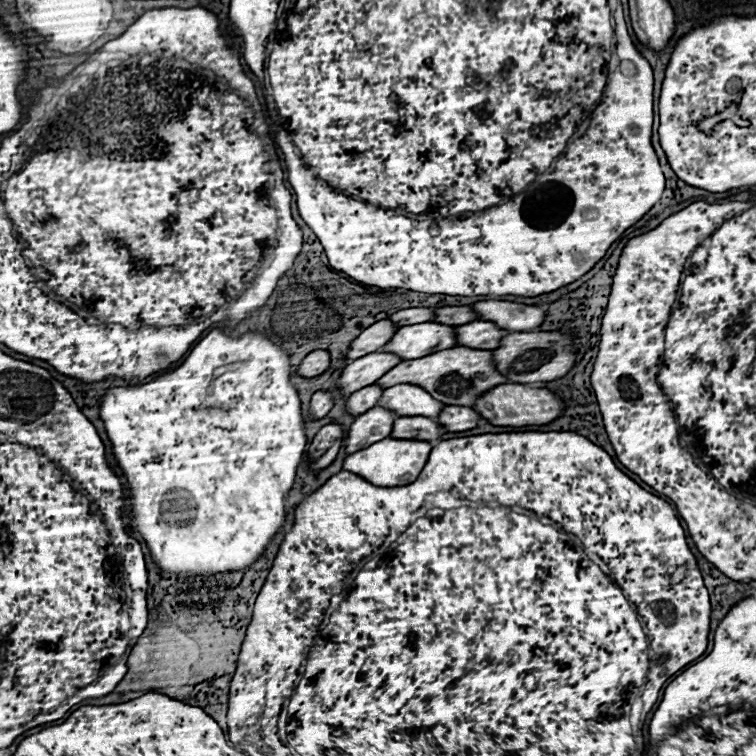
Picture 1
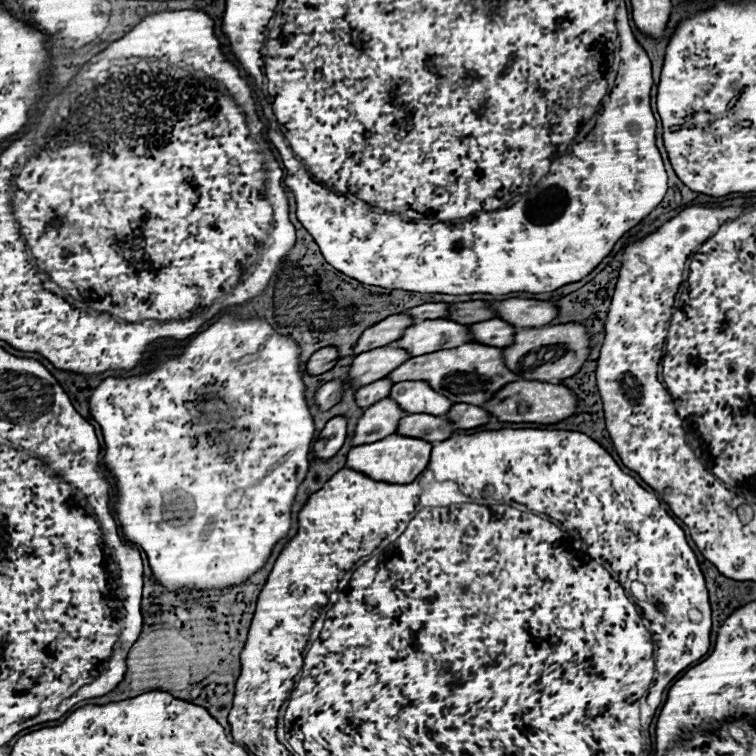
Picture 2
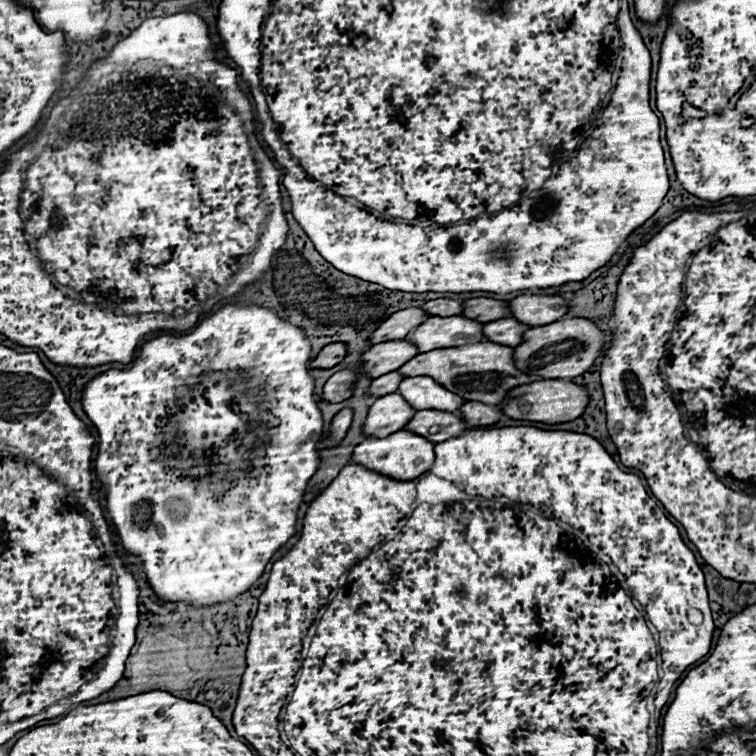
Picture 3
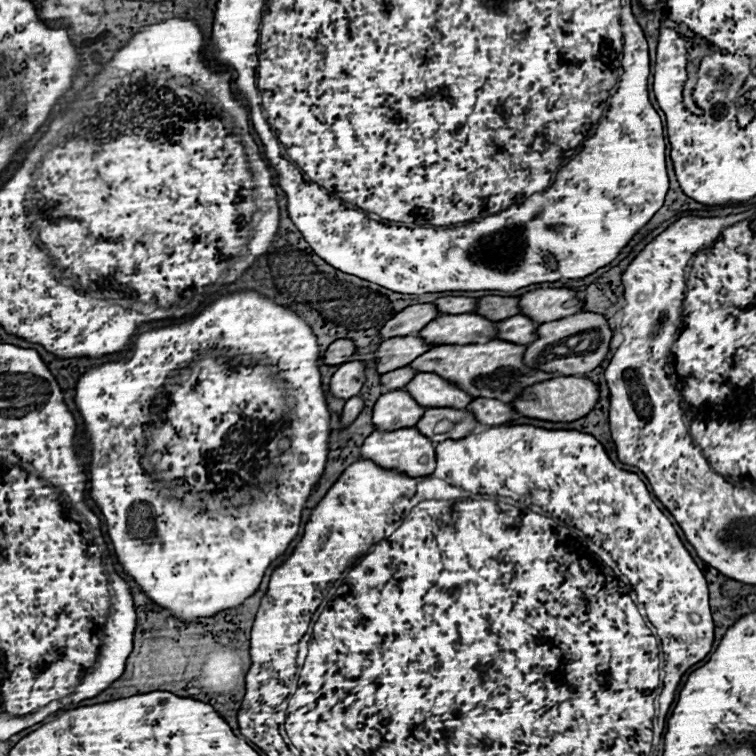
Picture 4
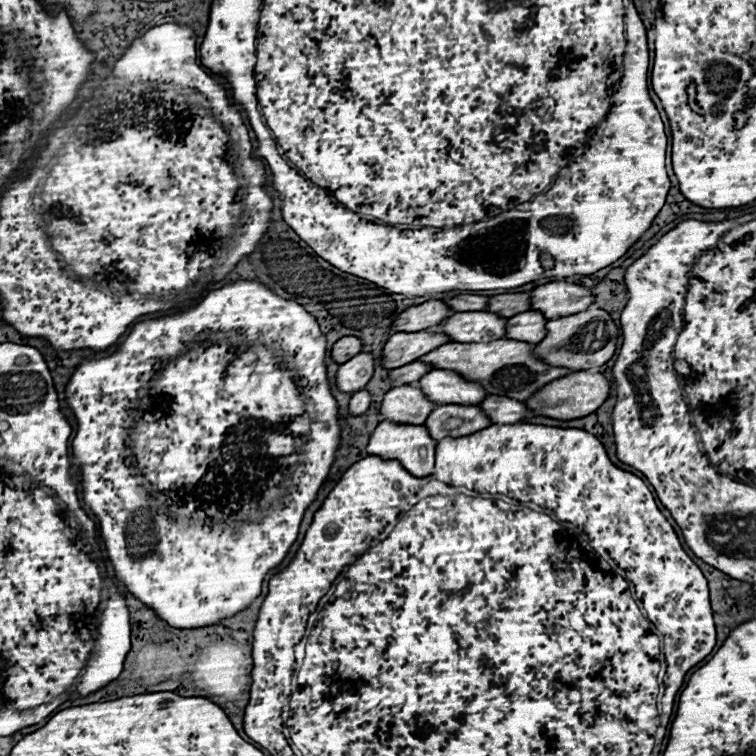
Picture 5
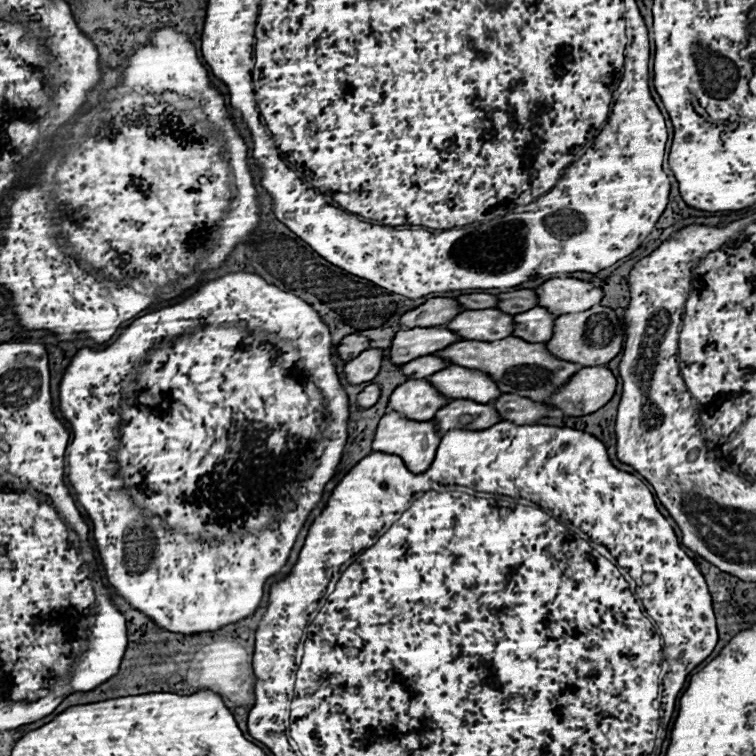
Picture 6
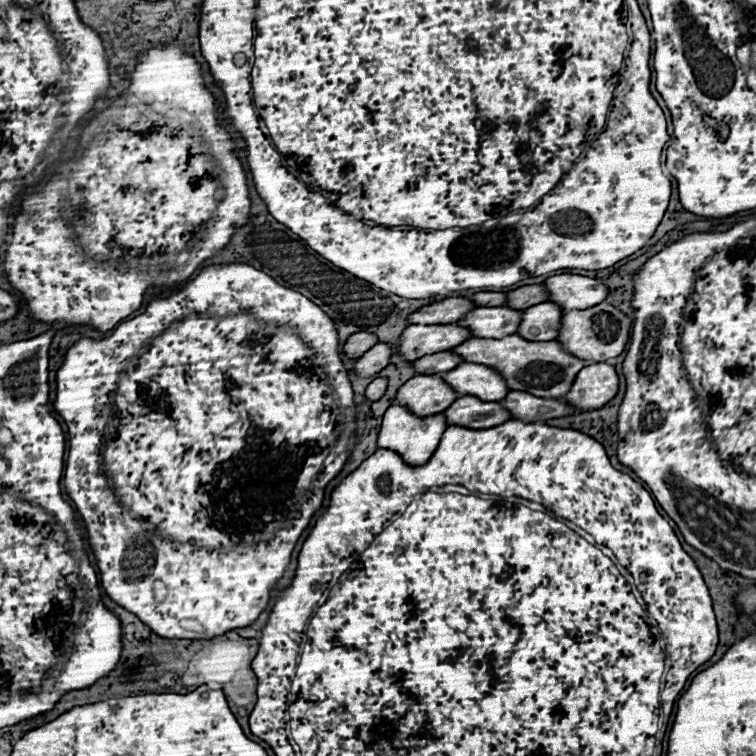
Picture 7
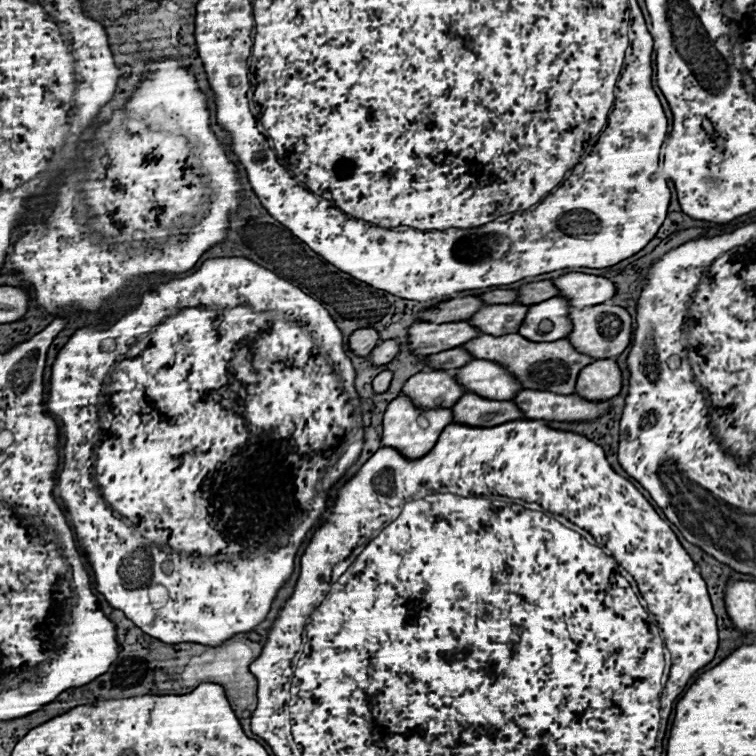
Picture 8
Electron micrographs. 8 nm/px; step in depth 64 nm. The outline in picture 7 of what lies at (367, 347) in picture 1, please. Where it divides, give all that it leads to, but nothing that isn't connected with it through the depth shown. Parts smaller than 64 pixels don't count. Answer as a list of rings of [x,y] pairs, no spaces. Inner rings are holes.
[[[444,298],[412,312],[408,316],[408,324],[452,324],[470,310],[474,310],[474,304],[466,298]]]

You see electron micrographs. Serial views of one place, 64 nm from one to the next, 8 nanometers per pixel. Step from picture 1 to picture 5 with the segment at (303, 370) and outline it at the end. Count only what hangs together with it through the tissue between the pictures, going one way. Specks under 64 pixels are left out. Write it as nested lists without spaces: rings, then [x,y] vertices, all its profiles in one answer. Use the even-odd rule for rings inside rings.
[[[344,336],[332,346],[330,356],[332,356],[334,362],[342,364],[342,362],[350,360],[352,356],[356,356],[358,352],[362,352],[362,342],[358,338],[354,338],[354,336]]]

